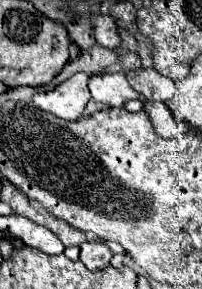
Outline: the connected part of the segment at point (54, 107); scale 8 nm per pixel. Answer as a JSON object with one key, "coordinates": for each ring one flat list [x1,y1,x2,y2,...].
{"coordinates":[[81,72,73,74,69,80,61,82,55,90,35,94,33,104,63,120,77,120,81,118,85,104,91,100,87,82,89,82,87,74]]}

